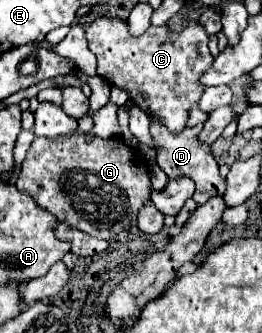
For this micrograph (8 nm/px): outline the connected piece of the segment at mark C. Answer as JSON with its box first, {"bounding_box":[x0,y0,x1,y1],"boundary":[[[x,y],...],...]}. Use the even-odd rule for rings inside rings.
{"bounding_box":[86,17,212,133],"boundary":[[[98,17],[88,25],[86,39],[90,51],[98,59],[100,77],[110,85],[126,89],[134,105],[138,105],[148,117],[158,115],[170,131],[178,133],[186,127],[188,109],[198,103],[204,91],[198,79],[212,63],[208,49],[210,37],[200,25],[190,23],[180,33],[170,33],[166,25],[150,27],[142,37],[132,37],[126,21]]]}

